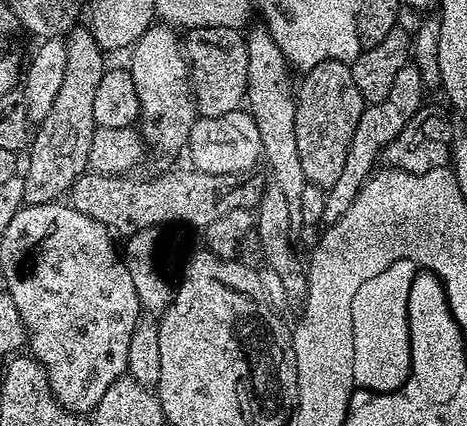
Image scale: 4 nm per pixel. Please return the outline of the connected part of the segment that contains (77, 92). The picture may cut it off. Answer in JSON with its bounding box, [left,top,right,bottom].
[23,26,107,205]

